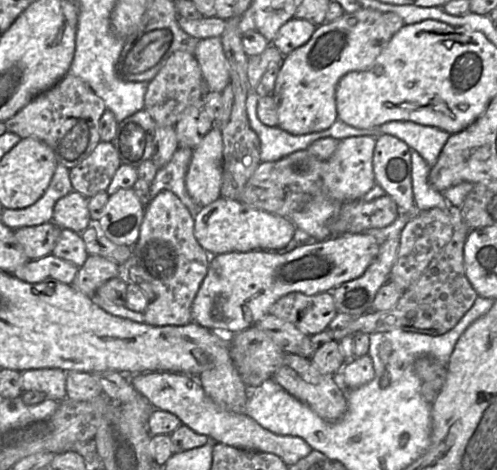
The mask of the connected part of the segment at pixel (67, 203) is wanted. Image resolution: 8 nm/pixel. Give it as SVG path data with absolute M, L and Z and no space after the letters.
M75 190L70 192L56 202L52 221L61 229L81 234L93 224L88 209L88 200Z

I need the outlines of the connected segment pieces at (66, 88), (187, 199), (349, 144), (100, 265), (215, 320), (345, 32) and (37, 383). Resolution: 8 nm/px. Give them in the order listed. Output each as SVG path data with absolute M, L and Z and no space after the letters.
M68 72L58 84L35 96L5 124L8 132L22 139L33 137L47 144L54 152L57 163L71 169L101 142L100 119L105 110L102 98L84 80Z
M179 147L171 160L164 167L158 169L150 185L150 201L162 190L173 192L188 208L195 218L201 208L187 192L185 177L192 157L191 148Z
M371 136L349 137L339 141L334 154L323 162L323 180L328 189L328 198L338 203L353 202L363 200L363 197L375 185L375 175L373 170L373 154L376 146L376 138Z
M89 255L75 276L72 285L87 296L94 296L97 289L106 281L119 276L120 266L114 261Z
M346 233L329 237L323 241L308 241L286 251L256 250L214 256L210 260L208 272L192 303L192 320L212 331L234 335L254 326L269 313L269 309L277 300L289 293L316 295L331 291L345 282L359 278L377 256L379 246L380 242L368 233Z
M374 9L344 13L335 21L317 26L307 43L284 56L272 92L277 106L277 127L293 135L331 127L338 120L335 94L339 80L348 72L371 69L393 35L387 30L383 13Z
M60 368L29 369L21 372L22 392L42 391L46 398L61 401L66 397L66 372Z

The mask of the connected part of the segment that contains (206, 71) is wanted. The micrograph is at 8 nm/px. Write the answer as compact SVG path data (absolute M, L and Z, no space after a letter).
M221 37L200 40L194 55L202 70L205 89L222 93L230 84L230 74Z

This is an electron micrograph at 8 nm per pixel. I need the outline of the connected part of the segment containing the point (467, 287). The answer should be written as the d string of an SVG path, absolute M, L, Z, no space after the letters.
M454 232L450 241L437 253L420 277L403 292L398 303L386 311L371 311L353 317L349 324L340 330L326 329L310 336L313 353L324 343L340 341L347 335L358 333L372 334L395 329L437 336L451 330L472 307L478 297L469 282L464 268L464 246L468 234Z

